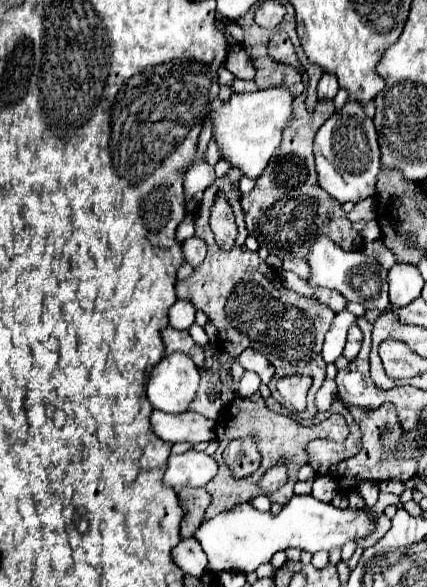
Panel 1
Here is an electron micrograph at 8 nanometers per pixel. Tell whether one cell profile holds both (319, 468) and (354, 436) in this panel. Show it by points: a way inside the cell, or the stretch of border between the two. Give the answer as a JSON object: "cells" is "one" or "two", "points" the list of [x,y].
{"cells":"one","points":[[325,465],[345,453]]}

